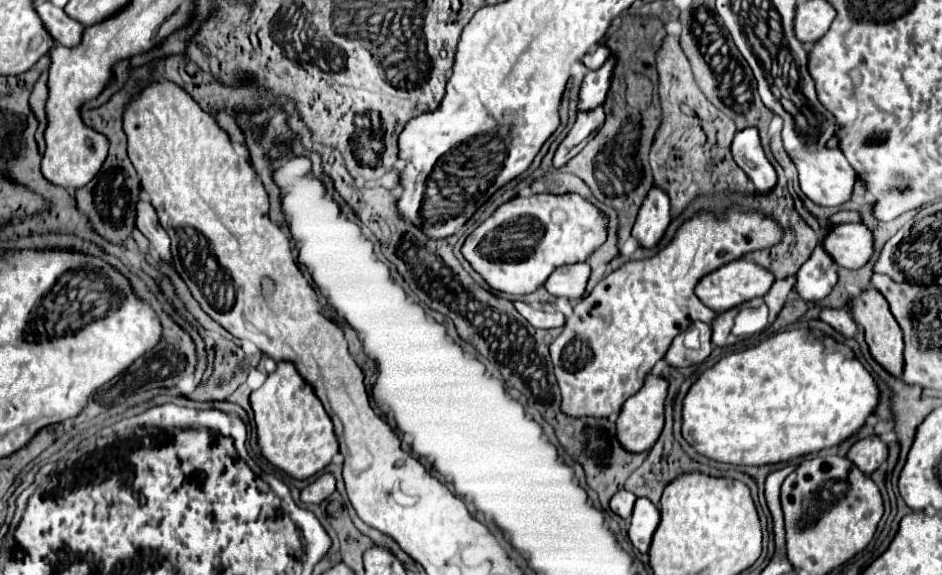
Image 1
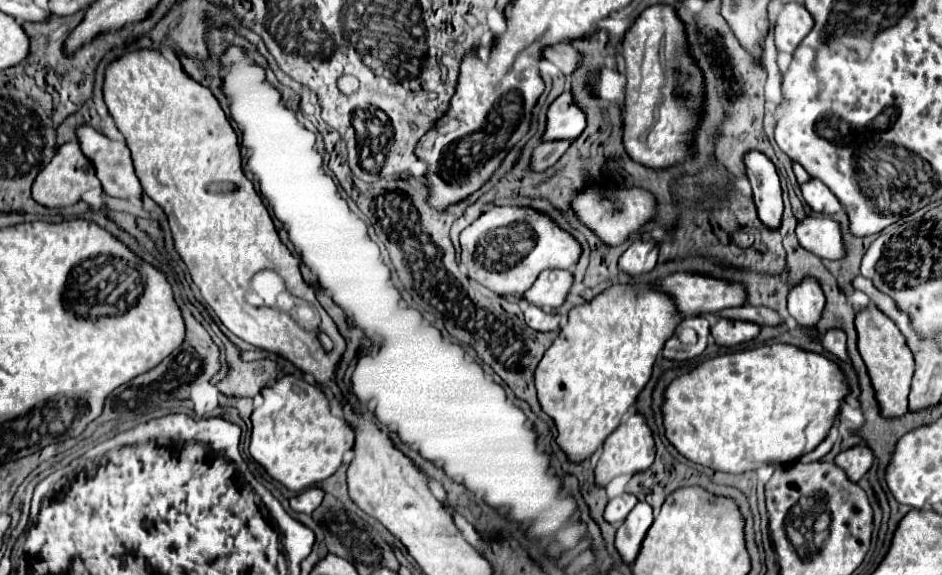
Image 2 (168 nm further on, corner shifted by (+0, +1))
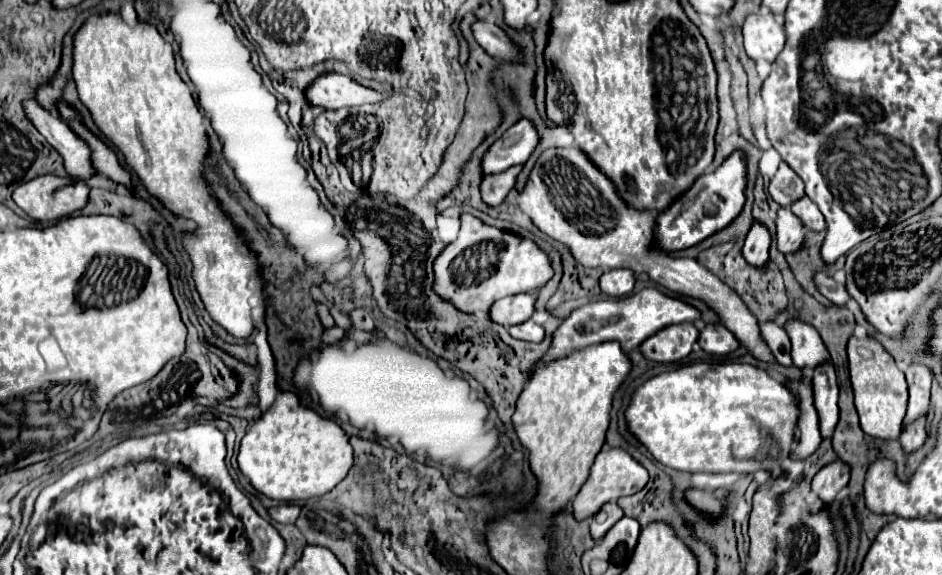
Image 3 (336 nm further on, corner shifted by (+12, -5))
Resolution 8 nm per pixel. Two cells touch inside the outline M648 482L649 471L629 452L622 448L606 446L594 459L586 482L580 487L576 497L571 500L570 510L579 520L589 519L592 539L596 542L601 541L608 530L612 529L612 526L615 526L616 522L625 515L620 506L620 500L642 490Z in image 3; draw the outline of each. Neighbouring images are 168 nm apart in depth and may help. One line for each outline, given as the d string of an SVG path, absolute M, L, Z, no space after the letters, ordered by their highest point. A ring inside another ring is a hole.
M604 447L594 459L589 476L570 503L570 510L579 520L591 519L606 502L620 502L625 496L634 495L649 482L649 471L622 448Z
M606 502L600 511L589 519L589 530L594 541L601 541L601 538L608 533L608 530L615 526L616 522L623 518L624 511L619 502Z

